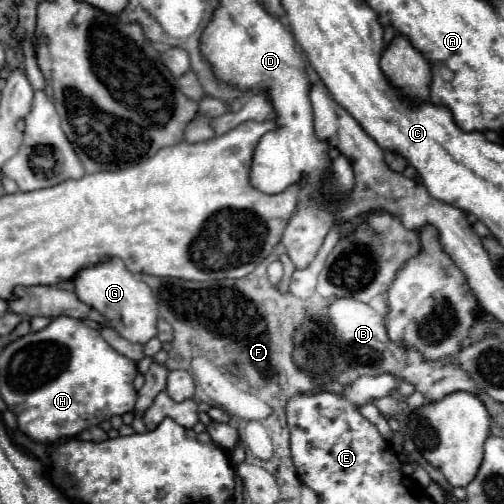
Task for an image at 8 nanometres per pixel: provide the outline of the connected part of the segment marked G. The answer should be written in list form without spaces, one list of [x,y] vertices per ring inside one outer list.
[[[110,259],[108,263],[98,263],[94,269],[82,269],[74,277],[76,295],[84,303],[106,315],[108,325],[114,327],[124,339],[132,343],[148,343],[152,337],[156,337],[158,305],[150,287],[124,267],[126,265],[120,259]]]

